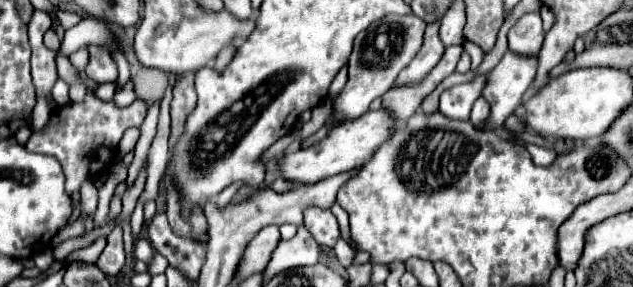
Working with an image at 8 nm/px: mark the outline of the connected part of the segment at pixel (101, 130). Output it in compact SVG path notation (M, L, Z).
M89 93L83 103L69 103L65 107L57 107L49 123L41 131L33 133L25 147L35 153L57 157L67 177L65 189L69 195L75 195L79 193L79 187L85 179L95 179L101 171L109 167L111 159L117 153L117 145L123 131L129 127L139 127L145 115L147 115L145 103L135 101L129 107L119 109L115 103L105 103L95 93Z

